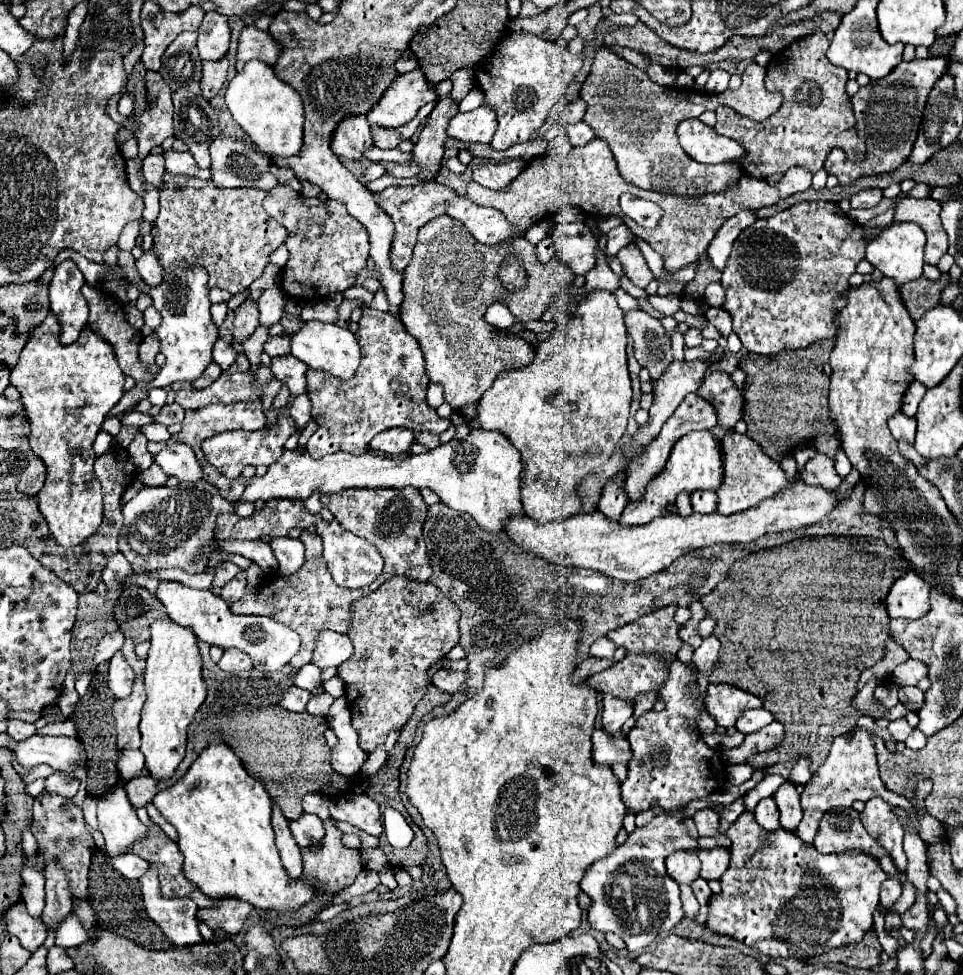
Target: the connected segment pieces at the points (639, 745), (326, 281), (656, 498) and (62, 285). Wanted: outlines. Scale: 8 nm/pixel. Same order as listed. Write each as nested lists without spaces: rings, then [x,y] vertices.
[[[676,658],[672,662],[668,682],[658,694],[660,700],[666,700],[664,710],[650,710],[642,714],[636,720],[636,726],[626,736],[632,746],[632,754],[636,754],[636,762],[628,766],[628,778],[622,782],[622,800],[630,810],[648,810],[652,802],[656,802],[662,808],[686,806],[692,800],[708,798],[726,784],[726,766],[720,748],[708,746],[702,738],[702,732],[696,726],[698,716],[704,710],[694,704],[694,700],[698,700],[696,680],[696,670],[690,664],[684,664]]]
[[[274,186],[266,200],[264,210],[278,220],[290,234],[286,238],[286,248],[290,250],[290,260],[282,270],[282,290],[290,298],[324,298],[330,292],[346,290],[354,286],[356,272],[366,266],[368,258],[368,234],[364,226],[352,218],[340,200],[328,198],[318,206],[304,206],[300,194],[290,186]]]
[[[688,432],[684,438],[680,438],[662,468],[660,474],[656,474],[648,486],[644,488],[644,494],[640,500],[630,500],[620,516],[624,524],[644,524],[652,518],[670,514],[670,508],[676,502],[676,496],[680,492],[696,492],[696,490],[716,490],[722,482],[722,458],[720,458],[720,446],[718,440],[710,432]]]
[[[64,260],[62,264],[58,264],[54,270],[54,278],[48,284],[50,310],[62,324],[60,338],[64,344],[72,344],[87,324],[89,308],[80,292],[84,284],[84,274],[72,260]]]

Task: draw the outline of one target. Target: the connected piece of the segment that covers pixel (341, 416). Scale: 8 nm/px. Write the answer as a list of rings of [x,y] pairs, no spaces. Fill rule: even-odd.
[[[364,310],[364,316],[358,322],[358,340],[362,340],[362,364],[354,378],[340,382],[338,378],[314,372],[306,372],[306,394],[312,402],[312,420],[318,424],[318,430],[308,440],[308,454],[324,456],[334,452],[364,454],[370,438],[374,434],[404,426],[414,432],[434,432],[442,434],[450,420],[438,418],[436,410],[426,406],[426,388],[428,376],[424,366],[424,356],[418,342],[408,336],[404,326],[396,326],[386,312]]]

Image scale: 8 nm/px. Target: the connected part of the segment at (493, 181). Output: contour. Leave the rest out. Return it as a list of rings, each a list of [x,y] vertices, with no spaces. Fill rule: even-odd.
[[[520,158],[510,162],[480,162],[472,170],[472,180],[484,188],[502,190],[522,172],[522,168],[524,162]]]

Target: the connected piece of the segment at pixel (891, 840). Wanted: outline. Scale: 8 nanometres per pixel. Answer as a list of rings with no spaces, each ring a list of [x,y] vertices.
[[[882,798],[868,800],[864,812],[860,814],[860,820],[868,834],[892,856],[892,862],[900,870],[898,874],[906,874],[906,854],[902,848],[904,830],[900,820],[892,814],[888,802],[884,802]]]

